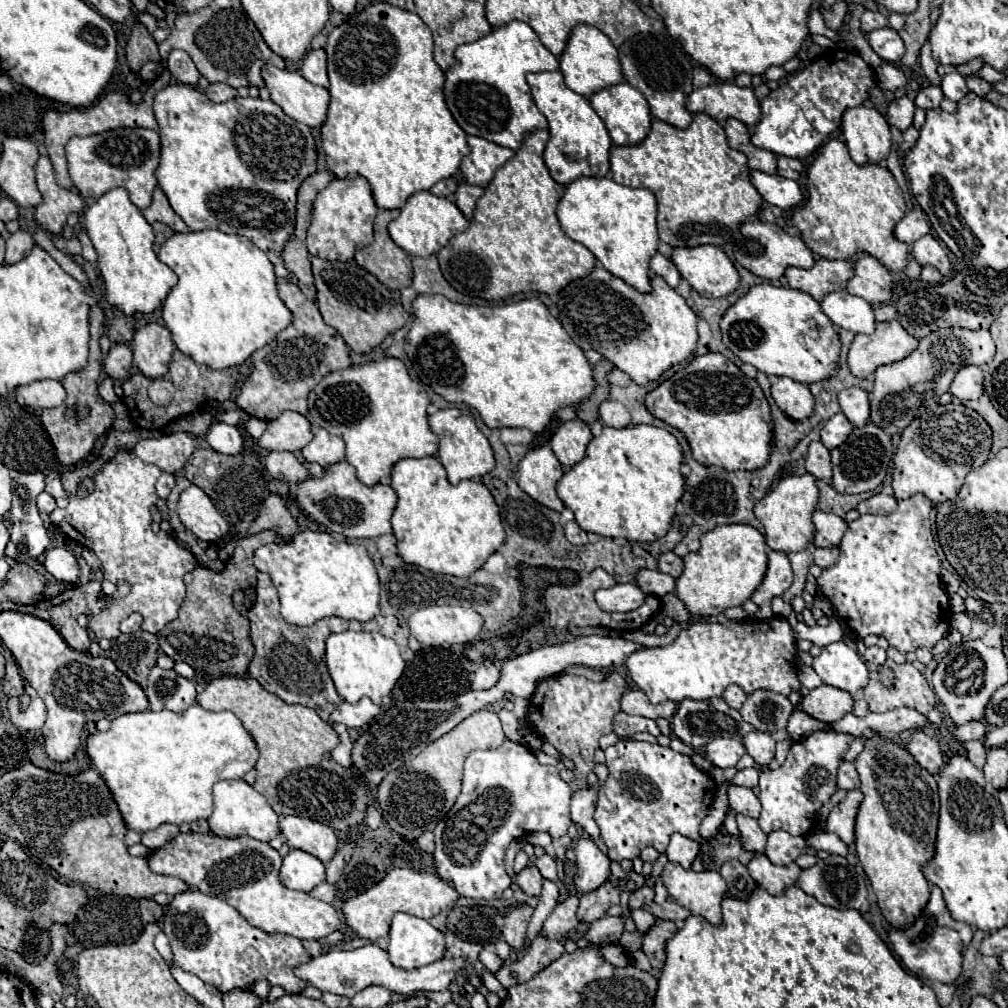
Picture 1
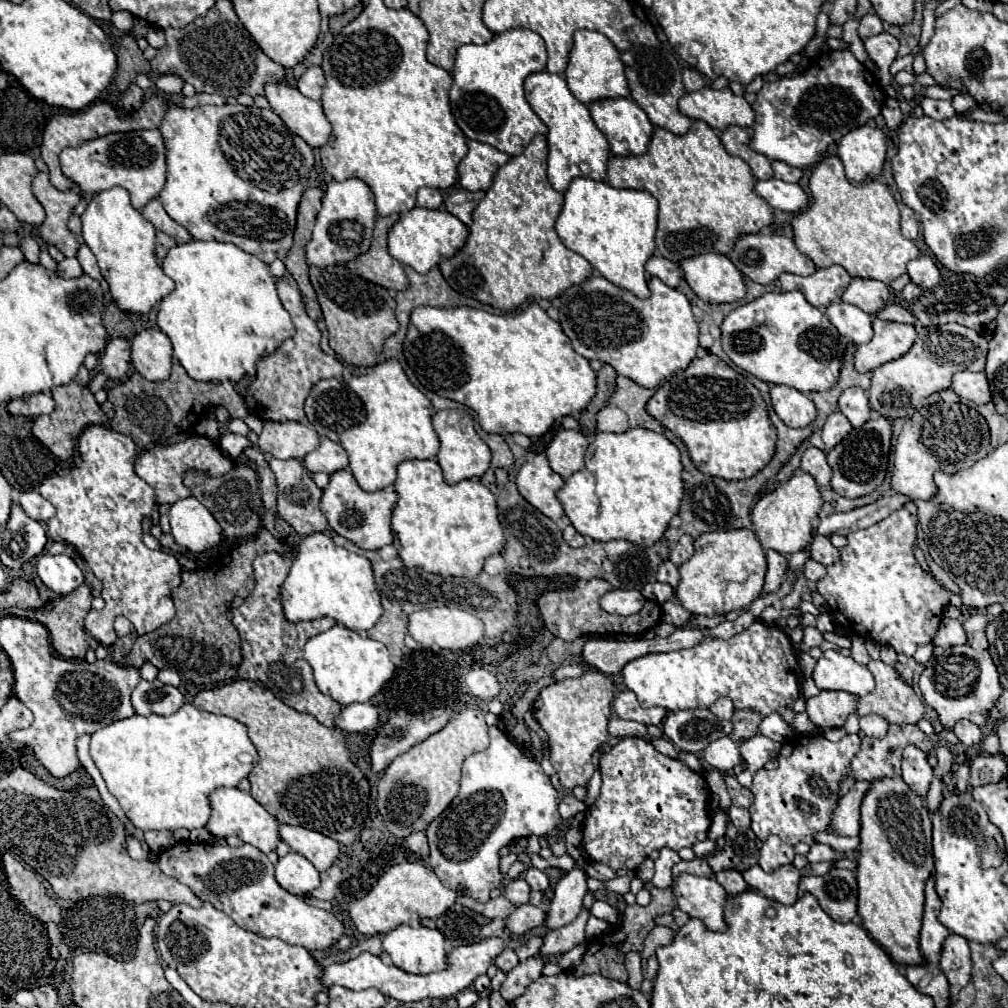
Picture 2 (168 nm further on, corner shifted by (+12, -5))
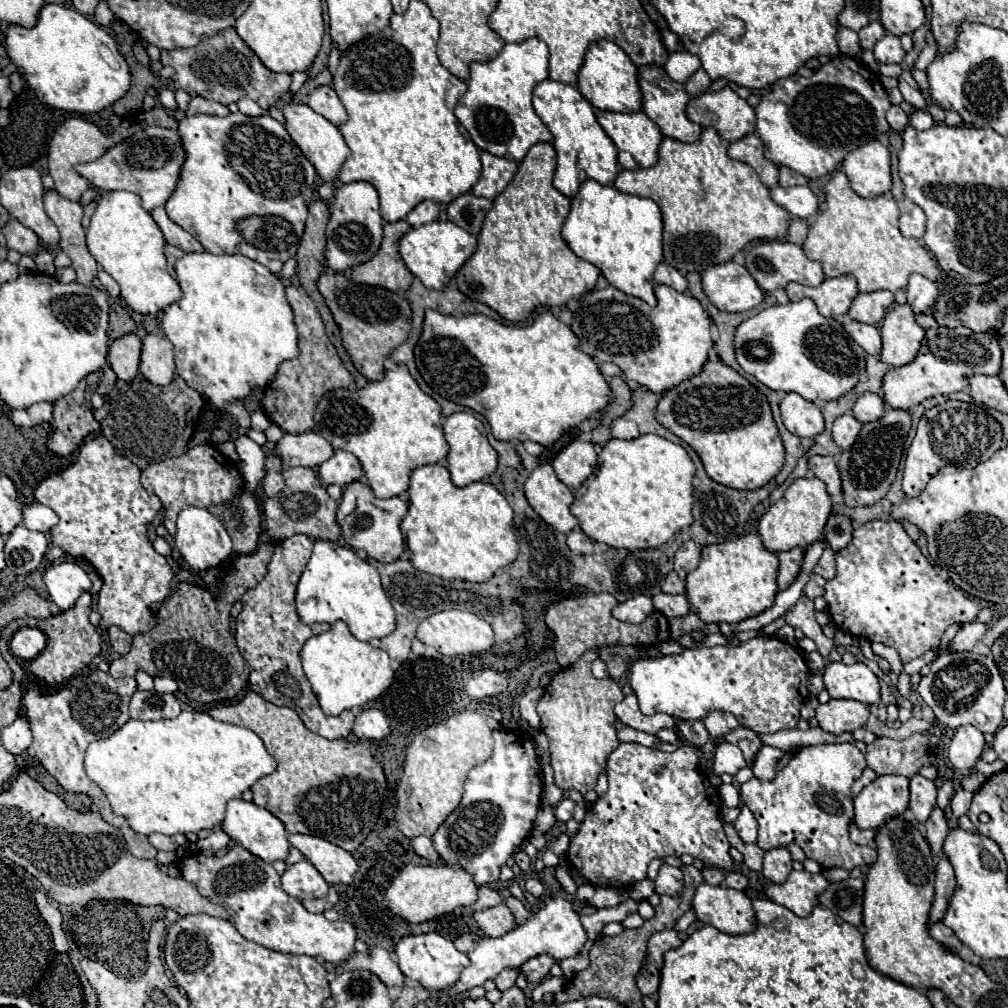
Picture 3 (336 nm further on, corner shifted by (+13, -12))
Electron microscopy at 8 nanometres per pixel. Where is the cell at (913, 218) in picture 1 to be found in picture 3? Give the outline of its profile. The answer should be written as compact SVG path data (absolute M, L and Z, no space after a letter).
M912 204L902 216L900 216L900 232L904 236L910 238L922 238L926 228L926 214L922 212L922 208L918 208L916 204Z

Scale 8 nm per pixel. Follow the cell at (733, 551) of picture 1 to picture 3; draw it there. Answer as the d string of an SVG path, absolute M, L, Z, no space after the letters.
M746 534L732 542L702 548L698 568L686 578L686 596L706 624L738 624L774 604L778 592L776 576L778 556L764 548L758 534Z

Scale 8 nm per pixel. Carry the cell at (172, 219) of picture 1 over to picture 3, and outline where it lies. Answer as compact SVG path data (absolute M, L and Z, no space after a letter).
M154 208L152 210L152 218L160 226L160 230L164 232L164 238L166 238L168 244L182 248L184 252L202 252L204 250L204 246L192 234L188 234L186 230L182 230L178 224L174 224L168 218L168 214L166 214L164 208Z

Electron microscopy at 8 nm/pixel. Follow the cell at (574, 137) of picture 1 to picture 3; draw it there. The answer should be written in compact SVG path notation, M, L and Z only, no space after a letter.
M544 80L534 88L534 110L554 136L554 148L558 152L558 168L554 174L554 186L568 198L574 198L580 188L580 172L600 184L612 184L620 172L618 152L614 142L606 136L596 120L592 104L580 94L576 86L556 80Z

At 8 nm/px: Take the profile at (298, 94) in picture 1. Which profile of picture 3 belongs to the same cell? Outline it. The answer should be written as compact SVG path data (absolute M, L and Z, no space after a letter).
M288 104L288 106L282 108L282 112L286 116L286 130L288 130L288 134L292 136L296 146L302 150L302 154L314 164L318 176L324 182L336 182L344 160L350 156L350 148L346 146L340 130L332 122L328 122L322 114L316 114L306 104Z

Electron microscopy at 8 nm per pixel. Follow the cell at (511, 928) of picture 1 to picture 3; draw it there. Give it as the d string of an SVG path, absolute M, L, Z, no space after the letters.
M502 970L502 972L494 978L494 982L496 982L496 988L498 988L500 992L504 992L504 990L508 990L508 988L512 988L512 986L516 984L516 978L518 978L518 972L516 972L516 970Z

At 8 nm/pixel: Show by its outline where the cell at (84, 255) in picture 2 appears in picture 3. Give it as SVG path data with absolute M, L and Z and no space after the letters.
M100 270L100 272L98 272L98 278L100 278L102 286L106 288L106 292L108 292L112 298L118 298L118 296L120 296L120 286L118 286L118 282L116 282L110 274L106 274L104 270Z

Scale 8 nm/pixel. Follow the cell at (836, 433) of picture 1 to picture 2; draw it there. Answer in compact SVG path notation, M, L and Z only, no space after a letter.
M831 413L823 425L823 431L821 431L821 439L825 443L825 449L833 449L849 431L851 431L851 423L845 419L843 413Z

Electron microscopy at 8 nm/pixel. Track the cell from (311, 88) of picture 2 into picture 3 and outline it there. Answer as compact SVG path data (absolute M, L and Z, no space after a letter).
M320 86L310 94L308 106L322 114L326 120L330 120L336 126L342 126L346 122L346 110L342 106L342 102L338 100L336 92L330 86Z

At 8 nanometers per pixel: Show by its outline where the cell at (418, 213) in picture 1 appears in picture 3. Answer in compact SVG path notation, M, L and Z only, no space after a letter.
M430 222L420 228L410 228L400 240L400 254L408 270L422 280L426 288L442 290L460 270L460 266L474 254L476 238L466 230L458 228L454 222Z

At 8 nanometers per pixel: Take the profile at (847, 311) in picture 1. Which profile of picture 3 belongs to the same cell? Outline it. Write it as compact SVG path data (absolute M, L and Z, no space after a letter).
M848 320L848 322L844 324L844 328L846 328L846 332L848 332L868 354L878 356L878 352L882 352L882 336L880 336L880 330L878 330L876 326Z

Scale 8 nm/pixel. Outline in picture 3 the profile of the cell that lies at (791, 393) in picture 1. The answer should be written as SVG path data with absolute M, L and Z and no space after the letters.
M786 394L780 402L780 412L784 426L800 438L814 438L824 432L824 418L820 408L814 402L804 400L800 394Z

